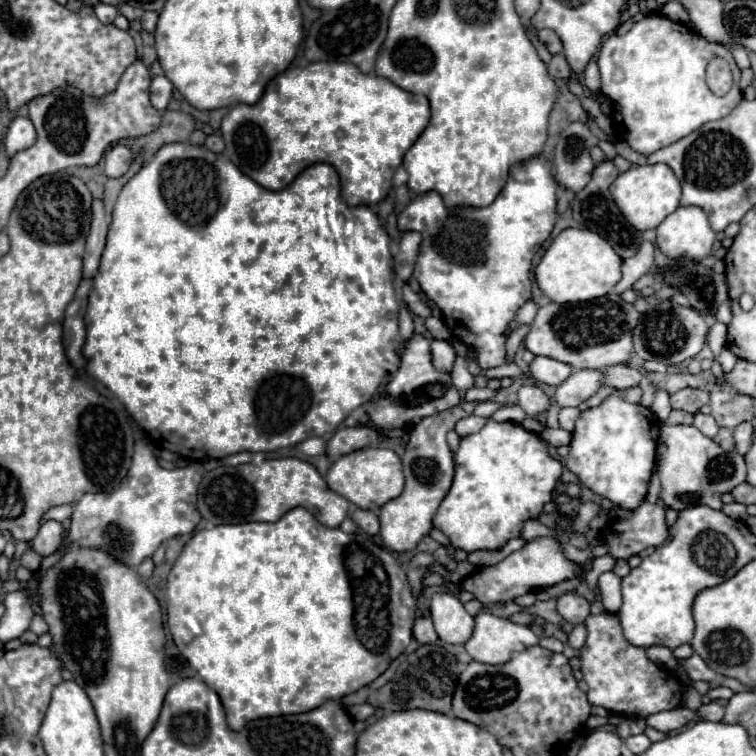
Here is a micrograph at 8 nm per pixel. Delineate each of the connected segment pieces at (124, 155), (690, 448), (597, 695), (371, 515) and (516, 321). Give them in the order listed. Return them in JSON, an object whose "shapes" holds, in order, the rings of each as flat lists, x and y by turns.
{"shapes":[[[114,145,108,153,106,153,106,175,108,177,120,177,128,171,132,163,132,151,124,145]],[[662,423,660,439,666,443,662,463,658,469,662,491,660,499,670,509,682,511,694,505,708,505,712,509,722,509,720,495,732,491,736,485,746,481,744,457,736,451,724,451,710,437,700,433,694,425,668,425]],[[588,615,584,625,588,629,588,637,586,649,580,651,580,661,584,681,588,683,588,701,592,705,600,705,612,713,638,717,648,717,652,713,660,713,680,705,676,703,682,693,678,677,672,671,668,673,660,665,652,663,642,647,630,645,622,635,622,627,616,615]],[[354,509,350,513,352,521,368,535,376,535,380,531,380,523,378,523,378,515,374,511,368,511,368,509]],[[526,301,526,303,518,309,518,313,516,313,516,317,512,319,512,323,508,325,508,331,516,331,516,329,522,327,522,325,530,325,532,319,536,317,536,311,538,311,538,307,536,307,532,301]]]}

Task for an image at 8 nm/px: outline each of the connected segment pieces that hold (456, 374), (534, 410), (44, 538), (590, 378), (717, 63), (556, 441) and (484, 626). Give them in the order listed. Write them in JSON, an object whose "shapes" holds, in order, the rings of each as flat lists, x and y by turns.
{"shapes":[[[456,357,456,363,452,367,452,381,454,385,462,391,462,389,470,389,474,385,474,377,468,371,468,361,466,357]],[[522,385,518,389,518,405,526,413,526,419,520,423,532,433,540,433,544,427,538,421,538,415,550,407,550,397,536,385]],[[44,521,38,535,32,539,32,549,38,551,42,557,52,555,58,549,62,537,62,525,58,521]],[[594,369,574,371,560,387,554,389,552,401,560,407,578,407,578,403,586,401,590,395,594,395,604,385,602,373]],[[712,59,708,69,706,69,706,81,708,87,714,93,726,93,728,91,728,81,732,81,730,77,730,67,726,67,728,63,724,59]],[[544,429,540,433,540,437,548,443,548,445,554,445,554,447,560,447,560,445,568,445,570,443,570,433,564,431,564,429]],[[478,613,476,617,476,625,474,625,474,631,472,631,472,637,464,643,468,655,474,659,474,661,480,661,480,663,490,663,490,665,498,665,498,663,506,663,510,659,510,655,514,651,524,651,526,647,532,647,532,645,542,645,554,653,562,653,564,651,564,645,554,639,554,637,538,637,534,635,534,631,526,625,518,625,518,623,512,623,508,619,502,619,502,617,496,617,492,613]]]}

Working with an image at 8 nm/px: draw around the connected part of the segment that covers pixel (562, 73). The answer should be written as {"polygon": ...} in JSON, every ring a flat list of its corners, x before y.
{"polygon":[[562,53,552,57,552,61,548,63,548,73,550,73,550,77,552,77,552,79,568,79,568,77,572,75,570,65,568,65,568,61,564,59,564,55,562,55]]}

